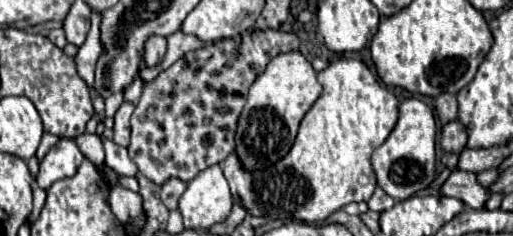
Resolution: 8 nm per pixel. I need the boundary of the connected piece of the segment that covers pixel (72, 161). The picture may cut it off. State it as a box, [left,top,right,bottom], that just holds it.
[37,139,85,189]

